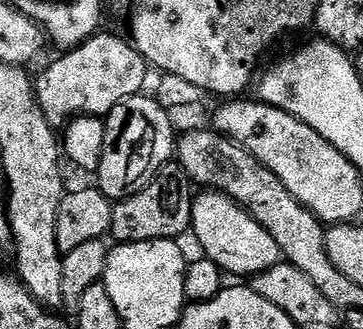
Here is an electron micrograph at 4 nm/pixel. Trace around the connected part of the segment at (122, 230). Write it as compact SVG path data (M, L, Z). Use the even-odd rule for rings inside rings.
M167 165L159 171L157 177L148 184L140 193L136 193L127 199L119 199L114 203L112 213L112 225L110 226L109 238L115 244L139 243L140 241L156 241L157 239L181 240L181 235L191 230L192 209L194 208L195 192L192 188L192 180L186 176L186 172L177 165Z

